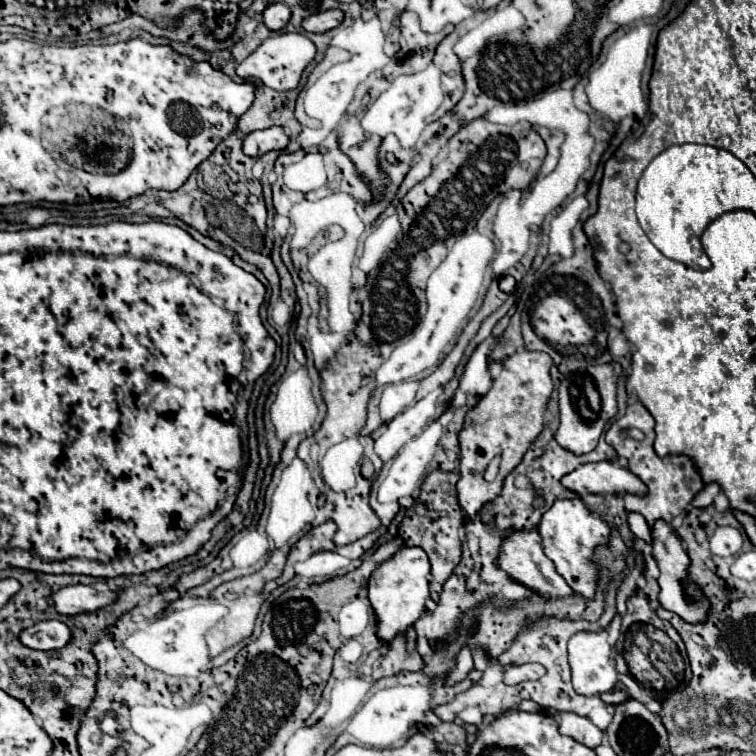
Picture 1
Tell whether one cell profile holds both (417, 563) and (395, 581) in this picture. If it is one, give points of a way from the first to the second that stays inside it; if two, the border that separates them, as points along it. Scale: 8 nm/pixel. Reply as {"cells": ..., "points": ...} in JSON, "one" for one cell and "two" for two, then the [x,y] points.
{"cells":"one","points":[[403,567]]}

